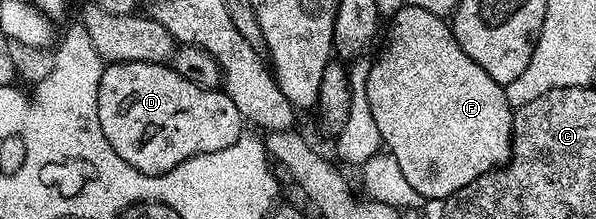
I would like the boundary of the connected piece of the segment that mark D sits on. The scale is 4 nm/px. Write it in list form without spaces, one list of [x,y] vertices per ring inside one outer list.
[[[111,63],[103,66],[100,93],[98,94],[98,116],[100,117],[100,129],[104,129],[104,137],[108,137],[108,145],[112,145],[112,149],[116,149],[116,153],[120,153],[120,157],[124,157],[124,161],[128,161],[128,165],[132,165],[132,169],[140,169],[140,173],[149,175],[168,173],[172,169],[176,169],[176,165],[191,159],[193,155],[216,153],[216,149],[228,149],[228,145],[232,145],[232,141],[236,141],[244,133],[244,120],[240,109],[236,109],[232,97],[228,97],[225,90],[200,89],[200,85],[192,85],[192,81],[184,81],[184,77],[180,77],[174,72],[173,66],[161,63]]]

